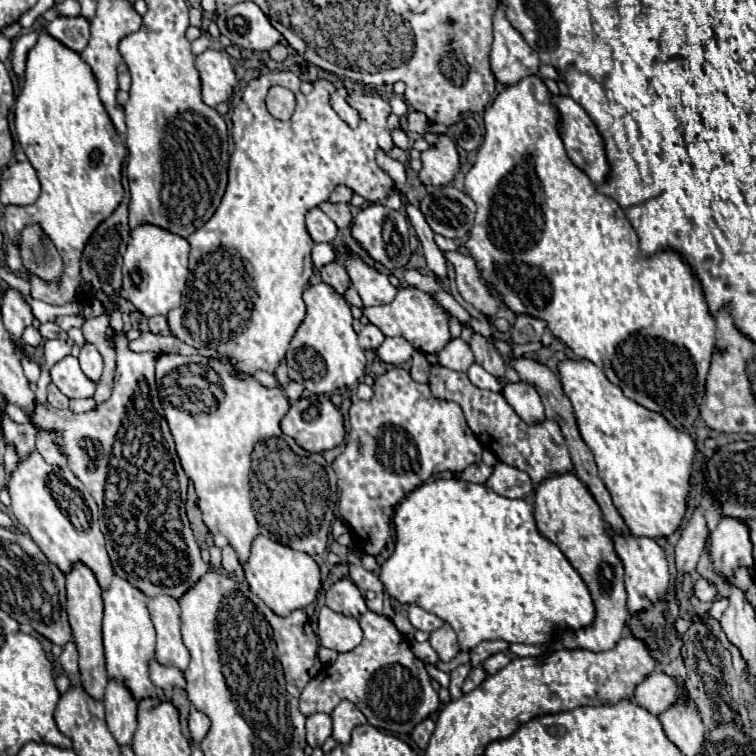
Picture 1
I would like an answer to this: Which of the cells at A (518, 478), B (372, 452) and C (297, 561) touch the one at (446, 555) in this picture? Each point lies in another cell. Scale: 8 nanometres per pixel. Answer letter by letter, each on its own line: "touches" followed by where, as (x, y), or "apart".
A: touches (505, 496)
B: touches (398, 504)
C: apart

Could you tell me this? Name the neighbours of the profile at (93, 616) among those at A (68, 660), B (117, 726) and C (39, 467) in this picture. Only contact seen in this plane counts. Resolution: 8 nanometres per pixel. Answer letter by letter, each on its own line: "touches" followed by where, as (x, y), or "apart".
A: touches (77, 654)
B: touches (104, 690)
C: touches (89, 570)

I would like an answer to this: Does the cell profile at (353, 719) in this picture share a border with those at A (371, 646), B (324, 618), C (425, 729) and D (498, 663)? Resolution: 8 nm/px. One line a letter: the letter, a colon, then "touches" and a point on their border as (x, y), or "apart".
A: touches (355, 706)
B: apart
C: apart
D: apart

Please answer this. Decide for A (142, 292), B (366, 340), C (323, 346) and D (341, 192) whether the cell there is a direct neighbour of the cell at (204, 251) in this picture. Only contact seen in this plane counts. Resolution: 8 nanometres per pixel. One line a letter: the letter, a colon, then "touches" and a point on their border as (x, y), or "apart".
A: touches (188, 271)
B: apart
C: touches (301, 321)
D: touches (341, 184)

